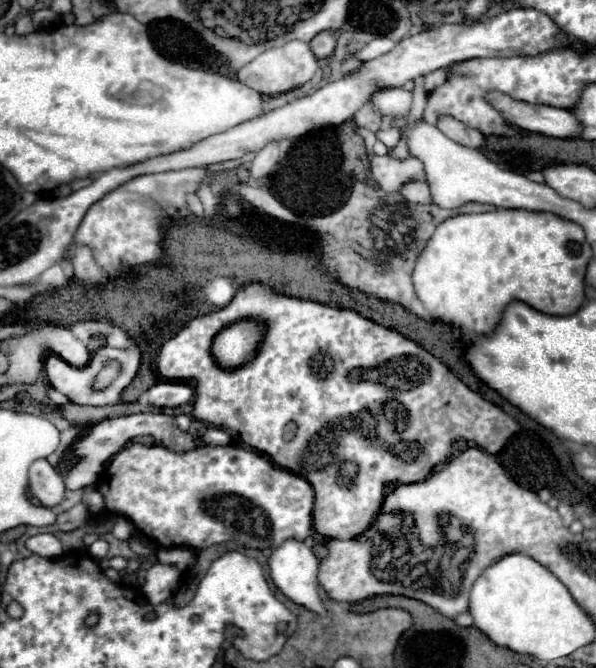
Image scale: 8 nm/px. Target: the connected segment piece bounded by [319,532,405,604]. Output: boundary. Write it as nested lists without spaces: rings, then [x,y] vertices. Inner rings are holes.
[[[367,532],[371,536],[363,540],[331,540],[327,544],[329,556],[321,562],[319,582],[329,598],[341,604],[363,602],[373,596],[405,596],[403,588],[383,588],[383,584],[373,582],[369,566],[371,566],[371,538],[375,532]]]

